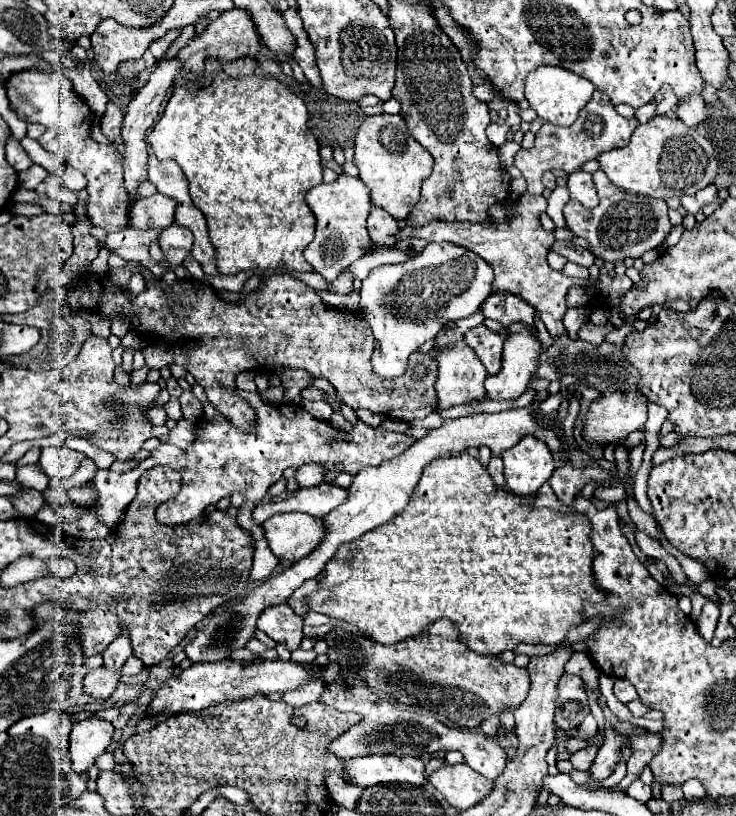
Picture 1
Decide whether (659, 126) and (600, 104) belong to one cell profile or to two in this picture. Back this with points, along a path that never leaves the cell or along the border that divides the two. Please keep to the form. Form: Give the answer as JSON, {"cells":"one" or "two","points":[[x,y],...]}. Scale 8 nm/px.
{"cells":"two","points":[[597,159],[606,151],[628,145],[632,133],[634,133],[639,124]]}

